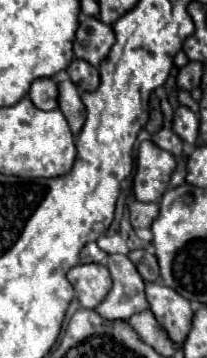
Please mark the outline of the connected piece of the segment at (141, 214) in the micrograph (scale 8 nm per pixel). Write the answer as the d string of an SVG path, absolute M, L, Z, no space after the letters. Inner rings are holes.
M133 202L129 206L129 216L131 216L131 226L133 228L147 228L151 222L157 218L159 206L157 204L143 204L143 202Z

